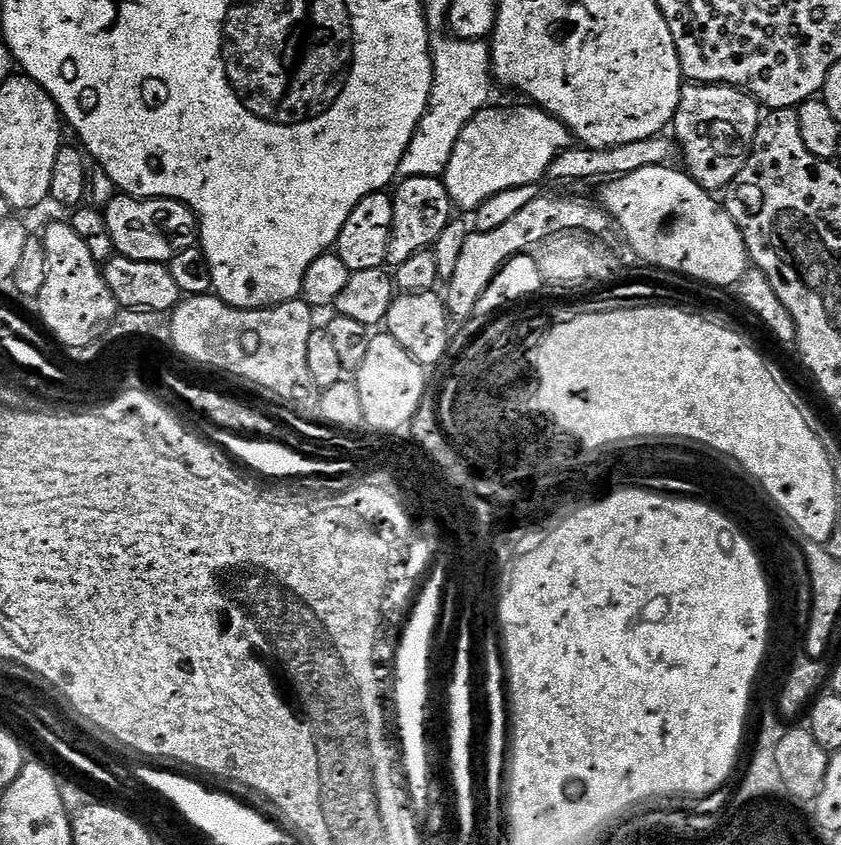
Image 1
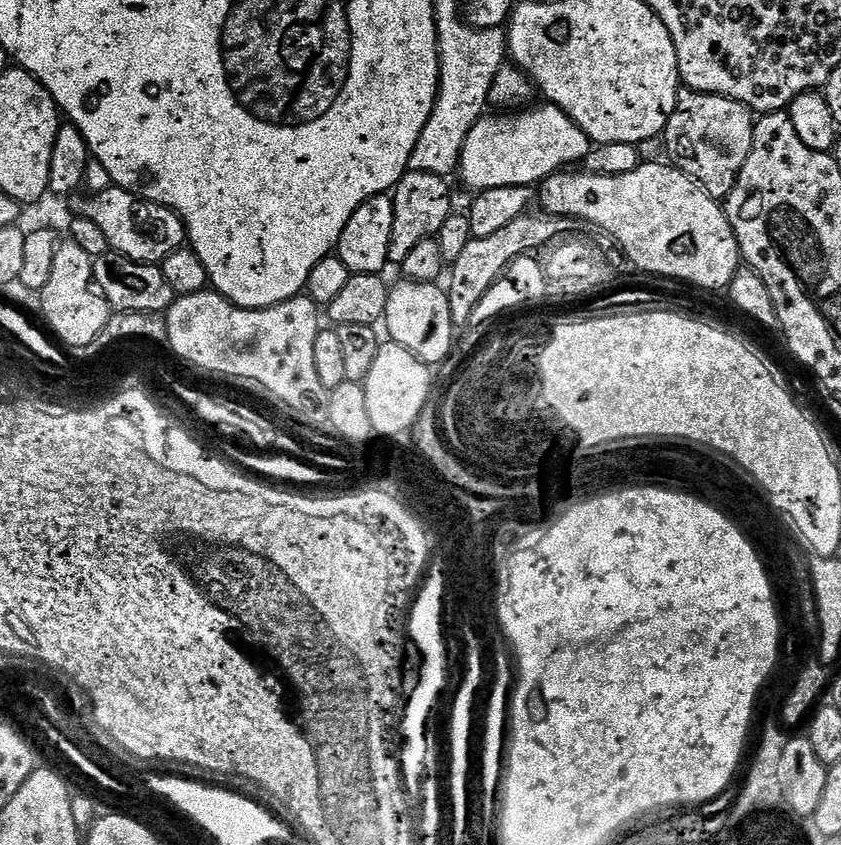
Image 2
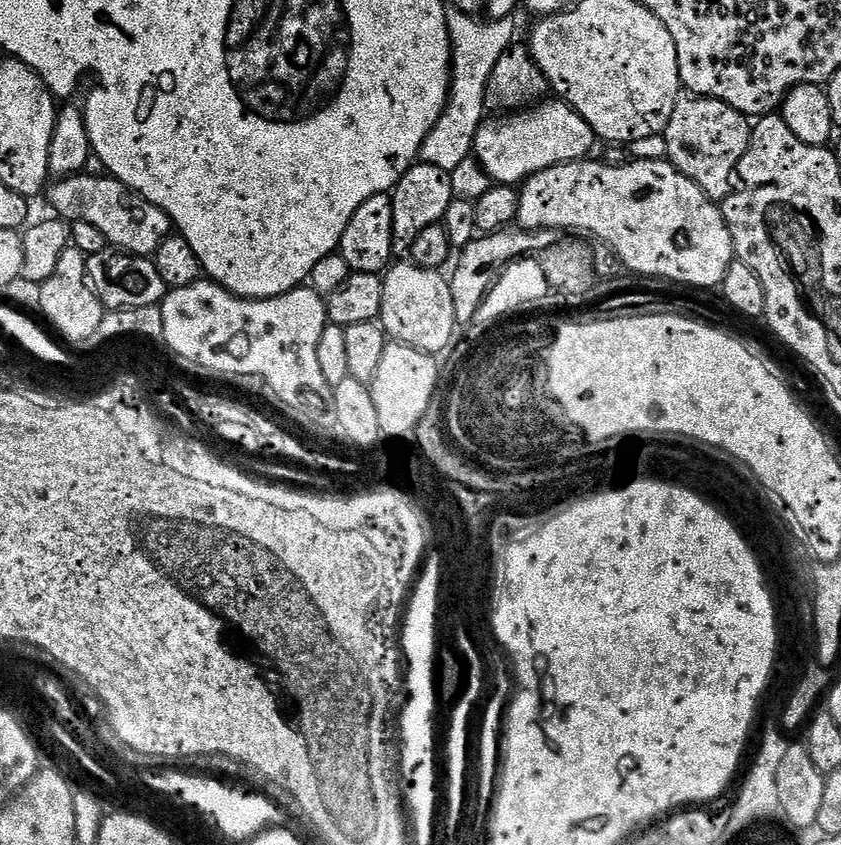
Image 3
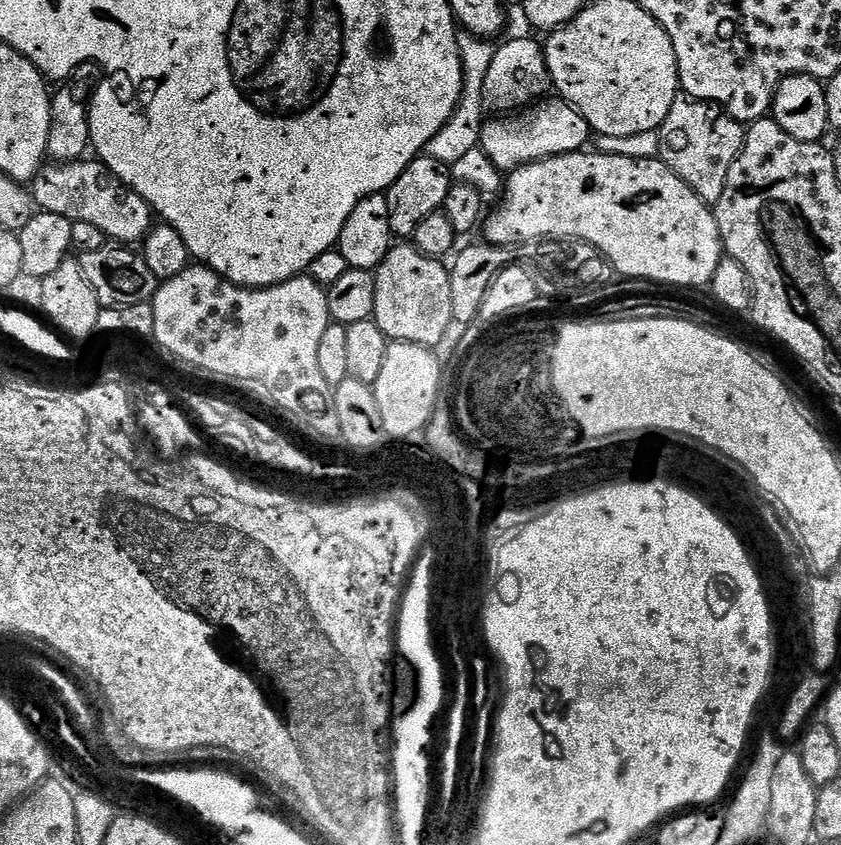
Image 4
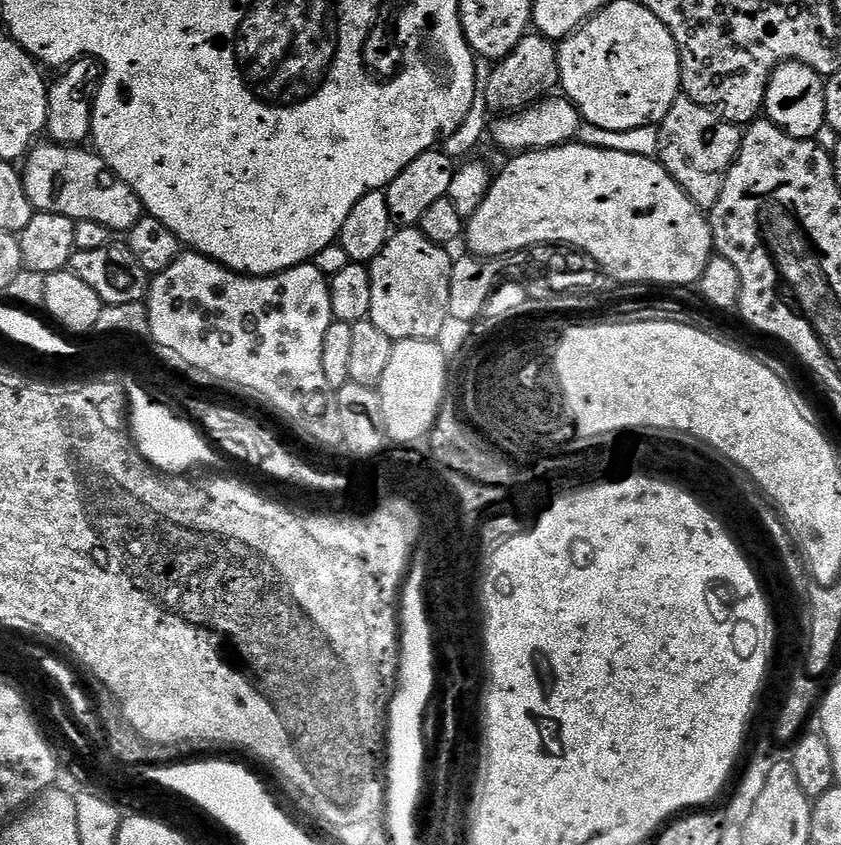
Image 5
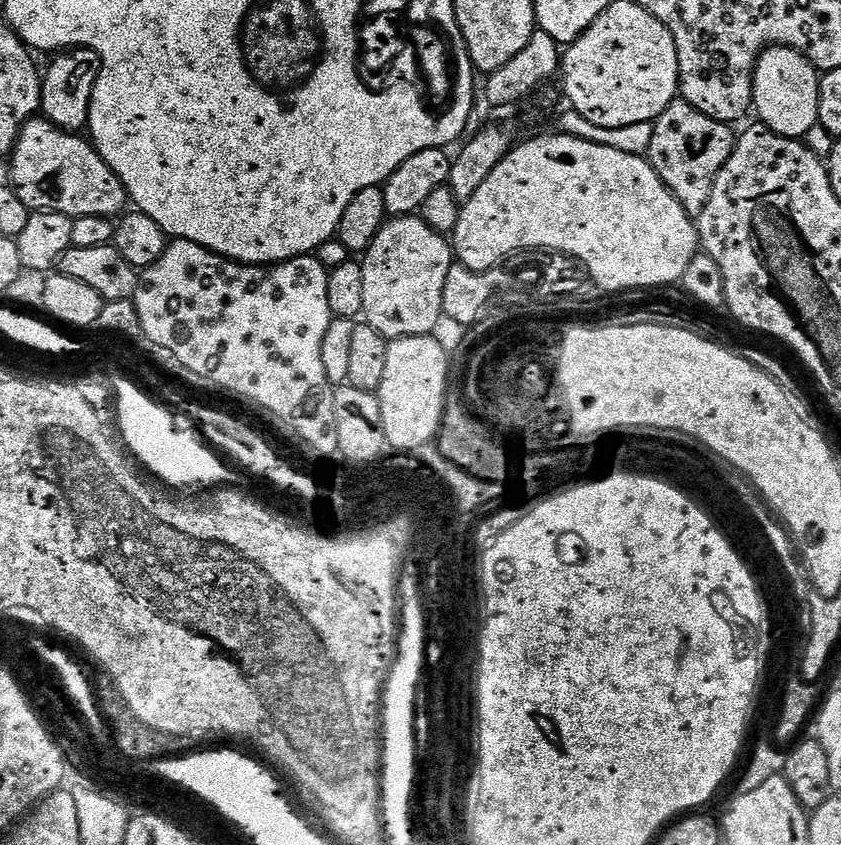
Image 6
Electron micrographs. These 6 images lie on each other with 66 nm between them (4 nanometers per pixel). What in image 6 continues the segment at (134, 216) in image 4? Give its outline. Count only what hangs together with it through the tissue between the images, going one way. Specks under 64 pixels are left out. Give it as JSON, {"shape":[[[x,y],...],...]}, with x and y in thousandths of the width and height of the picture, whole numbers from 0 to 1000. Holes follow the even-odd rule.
{"shape":[[[51,140],[32,142],[12,181],[12,202],[19,228],[38,251],[138,258],[153,245],[152,226],[99,160],[75,156]]]}

